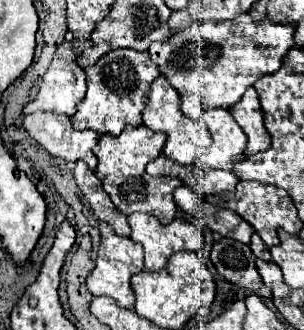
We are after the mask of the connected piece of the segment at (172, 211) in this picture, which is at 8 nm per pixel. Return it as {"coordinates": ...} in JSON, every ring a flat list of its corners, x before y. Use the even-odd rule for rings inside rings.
{"coordinates":[[128,126,120,136,104,134,100,136,94,156,98,158,96,176,102,180,104,190,108,192,110,200,122,214,144,212,152,214,160,220,160,224,170,224,176,218,176,204,172,192,182,184,178,178,162,178,162,176,148,176,146,164,152,162,156,156,162,154,164,136,160,132,152,132,146,126]]}

